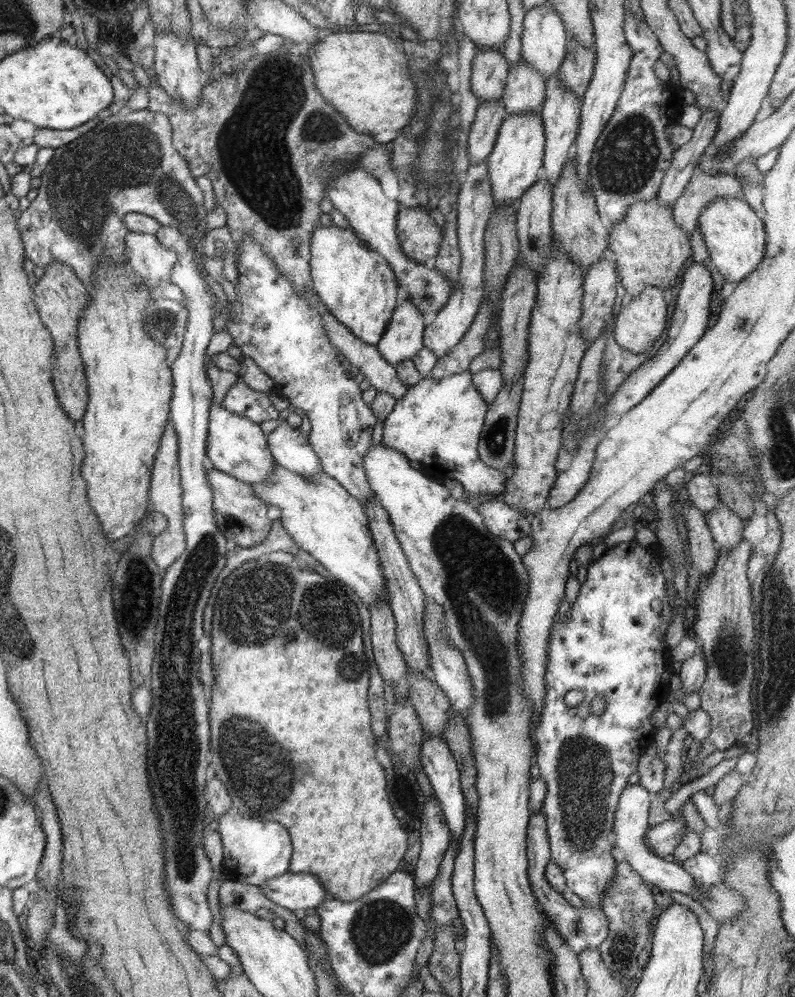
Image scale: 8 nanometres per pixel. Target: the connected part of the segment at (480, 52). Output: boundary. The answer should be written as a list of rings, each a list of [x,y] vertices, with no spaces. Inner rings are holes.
[[[477,47],[470,70],[471,90],[480,96],[479,101],[500,101],[503,95],[510,64],[498,49]]]

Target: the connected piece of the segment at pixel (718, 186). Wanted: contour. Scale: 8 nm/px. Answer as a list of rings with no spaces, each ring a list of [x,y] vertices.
[[[695,170],[681,197],[673,204],[673,219],[689,238],[698,226],[700,213],[719,197],[743,199],[741,182],[732,174],[726,178]]]

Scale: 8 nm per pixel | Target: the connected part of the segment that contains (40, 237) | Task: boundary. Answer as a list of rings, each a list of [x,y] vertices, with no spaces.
[[[142,109],[102,118],[92,130],[63,147],[55,148],[53,157],[44,166],[37,197],[24,212],[18,213],[24,256],[44,269],[55,262],[71,265],[83,284],[93,287],[100,263],[124,265],[128,259],[126,215],[131,212],[151,216],[162,226],[178,228],[182,238],[198,244],[211,230],[206,227],[204,192],[198,187],[195,177],[188,161],[175,148],[174,129],[164,113]]]

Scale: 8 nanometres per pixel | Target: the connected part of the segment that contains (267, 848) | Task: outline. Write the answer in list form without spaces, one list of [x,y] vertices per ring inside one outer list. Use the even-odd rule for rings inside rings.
[[[231,810],[219,818],[217,834],[222,837],[222,867],[228,878],[262,888],[268,879],[289,871],[292,844],[282,824],[246,818],[240,816],[237,810]]]

